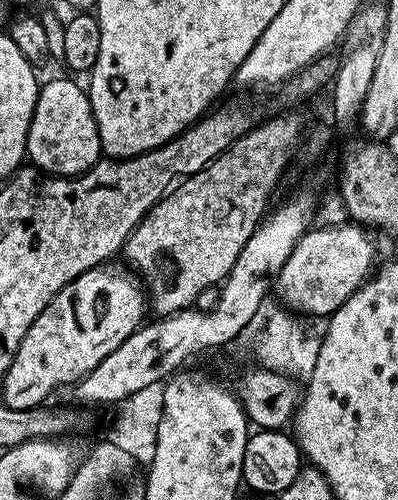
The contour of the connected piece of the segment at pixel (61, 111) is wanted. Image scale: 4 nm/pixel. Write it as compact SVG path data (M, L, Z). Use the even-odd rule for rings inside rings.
M68 76L41 85L34 116L30 120L27 161L46 174L75 176L86 173L101 157L98 124L94 120L87 89L81 83L79 86L71 82Z

